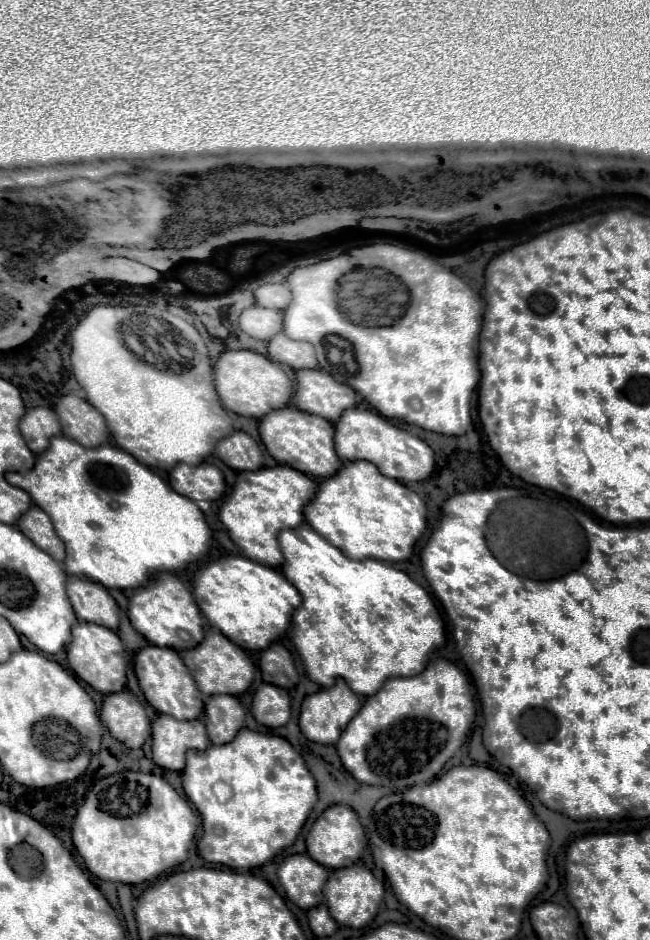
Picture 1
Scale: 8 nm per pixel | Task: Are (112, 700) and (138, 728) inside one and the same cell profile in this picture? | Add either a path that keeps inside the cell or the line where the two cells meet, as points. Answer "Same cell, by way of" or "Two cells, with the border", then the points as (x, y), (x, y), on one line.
Same cell, by way of (140, 718)

